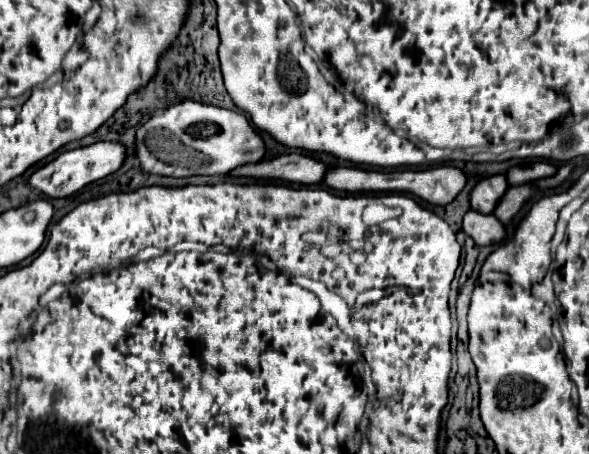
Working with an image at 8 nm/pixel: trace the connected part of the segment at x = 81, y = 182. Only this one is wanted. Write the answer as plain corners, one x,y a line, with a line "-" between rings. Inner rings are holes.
96,142
96,144
84,146
84,148
76,148
76,150
58,154
54,160
40,166
28,178
28,186
46,194
48,198
66,198
66,196
82,190
86,184
96,182
96,180
116,172
122,166
122,162
124,162
124,146
120,146
118,142

